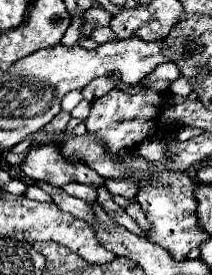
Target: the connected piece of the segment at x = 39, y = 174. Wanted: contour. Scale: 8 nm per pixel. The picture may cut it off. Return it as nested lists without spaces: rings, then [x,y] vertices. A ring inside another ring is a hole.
[[[34,146],[26,154],[26,162],[18,166],[22,174],[30,180],[44,180],[54,186],[64,186],[70,182],[82,184],[104,184],[106,178],[100,178],[96,170],[88,170],[88,166],[80,166],[80,162],[68,162],[64,154],[60,154],[60,146]]]

